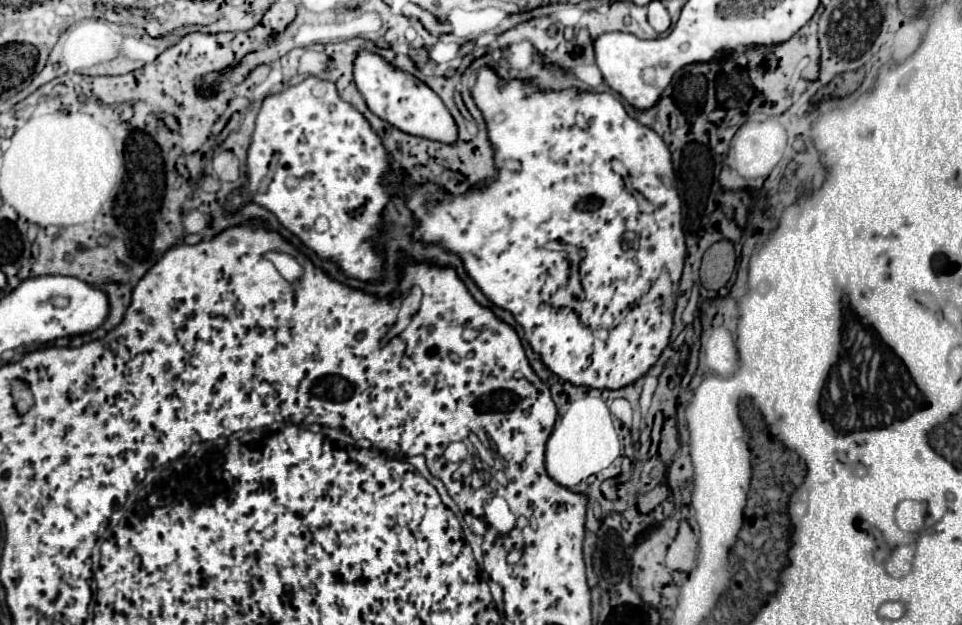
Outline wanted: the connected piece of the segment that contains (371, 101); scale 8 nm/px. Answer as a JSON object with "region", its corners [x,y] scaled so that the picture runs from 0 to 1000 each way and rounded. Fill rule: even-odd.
{"region":[[[381,82],[373,85],[373,91],[369,94],[367,120],[369,120],[369,133],[375,152],[381,162],[381,171],[404,200],[417,206],[419,213],[433,216],[440,222],[450,222],[450,226],[458,226],[467,232],[475,226],[475,200],[473,200],[471,184],[460,168],[456,152],[450,149],[444,136],[440,136],[433,123],[413,114],[394,88],[381,85]]]}

